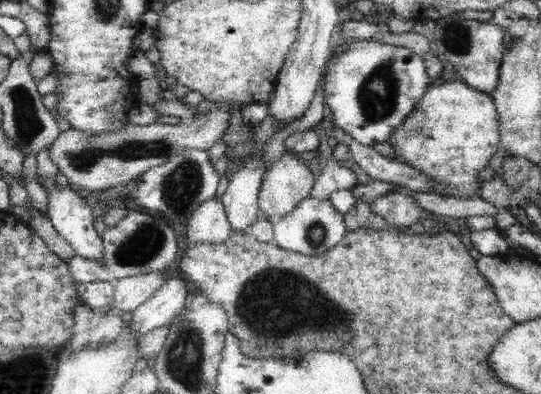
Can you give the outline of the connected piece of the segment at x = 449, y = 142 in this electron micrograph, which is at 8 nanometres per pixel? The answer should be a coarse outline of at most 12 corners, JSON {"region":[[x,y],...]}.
{"region":[[428,85],[387,140],[442,198],[481,198],[493,97]]}

